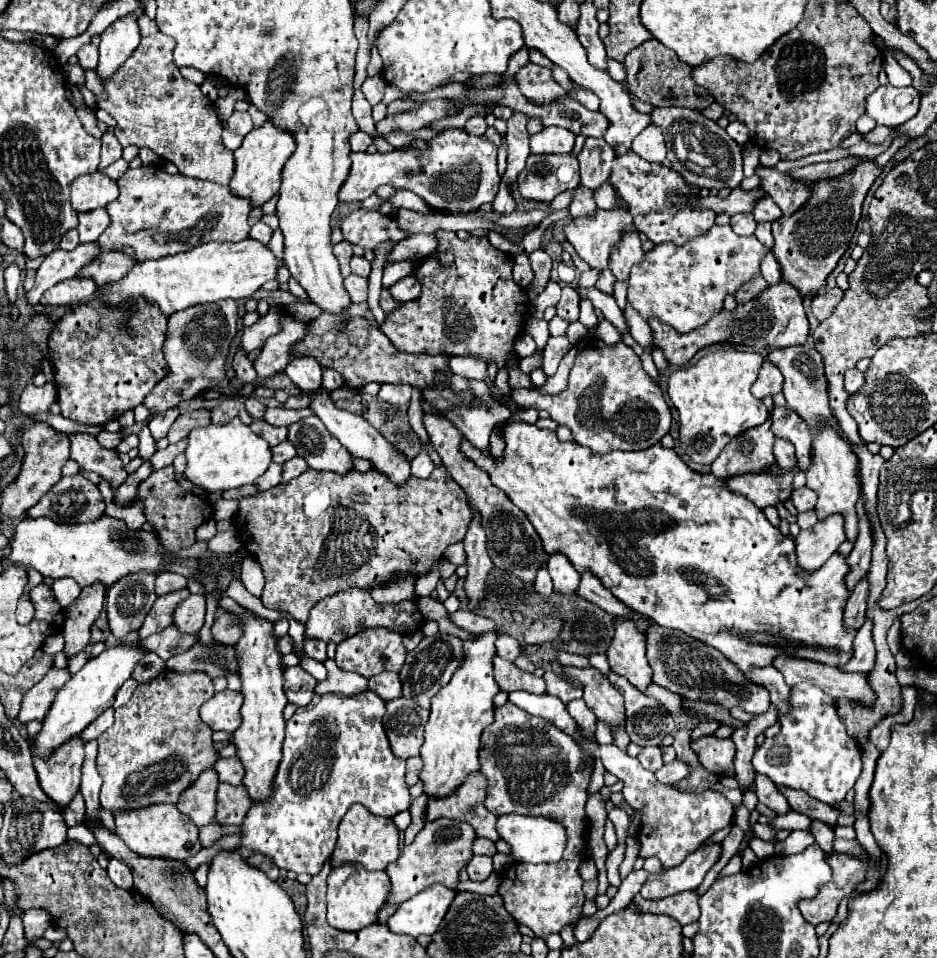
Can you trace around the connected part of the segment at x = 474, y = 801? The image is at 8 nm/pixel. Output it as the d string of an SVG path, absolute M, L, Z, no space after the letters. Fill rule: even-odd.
M474 772L454 794L446 798L430 796L424 818L426 822L438 818L454 818L470 824L476 830L476 836L498 842L500 840L500 834L496 830L498 816L486 810L484 798L486 798L486 780L480 772Z

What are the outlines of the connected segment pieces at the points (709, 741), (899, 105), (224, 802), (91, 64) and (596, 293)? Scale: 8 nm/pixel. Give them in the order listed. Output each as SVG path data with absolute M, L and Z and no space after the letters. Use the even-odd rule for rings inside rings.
M702 736L692 742L692 750L698 754L702 766L706 770L722 770L728 776L734 776L734 742L732 738L720 740L714 736Z
M880 86L866 98L866 114L876 120L878 126L900 126L916 116L920 106L920 94L914 86L894 88Z
M220 784L218 786L218 808L216 808L216 820L218 824L242 824L242 818L246 818L250 810L250 796L246 786L230 786Z
M86 44L78 50L78 64L84 68L84 70L94 70L96 64L98 64L98 48L92 46L92 44Z
M578 286L576 290L578 290L580 298L588 298L594 304L594 308L600 308L602 314L604 314L604 318L610 320L620 330L620 334L624 334L628 330L628 326L624 322L624 312L618 308L618 304L616 304L616 300L614 300L612 294L606 294L602 290L598 290L596 286L592 286L592 288Z

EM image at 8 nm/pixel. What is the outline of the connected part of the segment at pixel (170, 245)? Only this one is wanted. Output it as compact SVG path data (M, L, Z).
M140 166L136 170L128 168L122 178L116 180L120 188L118 200L110 202L110 226L98 238L102 250L118 250L134 256L138 262L148 258L160 258L168 254L178 254L192 250L202 242L240 242L248 236L248 214L250 214L250 200L234 196L226 186L218 186L208 180L186 178L182 174L168 174L160 166Z

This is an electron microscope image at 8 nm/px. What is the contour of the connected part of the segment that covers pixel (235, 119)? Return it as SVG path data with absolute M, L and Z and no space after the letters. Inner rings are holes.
M234 112L226 120L226 128L230 132L236 132L236 134L242 134L244 136L244 134L248 134L254 128L254 124L252 124L252 118L250 118L248 112Z

